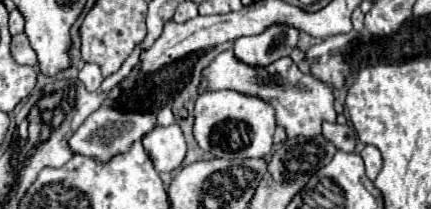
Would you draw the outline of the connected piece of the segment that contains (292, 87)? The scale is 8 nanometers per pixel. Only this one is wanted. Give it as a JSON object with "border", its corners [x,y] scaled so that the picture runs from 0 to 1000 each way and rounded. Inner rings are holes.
{"border":[[[524,234],[483,321],[473,321],[469,388],[455,435],[459,455],[469,455],[483,435],[529,426],[529,435],[552,435],[566,455],[603,464],[608,483],[626,493],[640,522],[640,598],[664,627],[668,665],[682,665],[682,656],[729,656],[742,636],[752,579],[761,589],[780,579],[780,531],[770,512],[770,445],[738,435],[738,426],[761,426],[761,416],[752,407],[724,416],[724,397],[733,397],[733,378],[715,349],[701,349],[673,273],[654,273],[617,321],[589,321],[589,311],[571,311],[557,282],[548,282],[538,234]],[[733,483],[742,493],[742,541],[729,569],[724,512],[733,502]]]}

